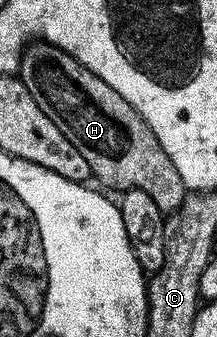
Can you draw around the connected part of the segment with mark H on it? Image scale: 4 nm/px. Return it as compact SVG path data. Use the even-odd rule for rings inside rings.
M31 43L24 48L17 76L25 83L29 95L33 95L33 103L37 103L37 107L41 107L41 111L45 111L45 115L49 115L49 119L57 123L61 135L65 135L65 139L69 139L69 143L73 143L73 147L77 147L77 151L85 155L85 163L89 163L91 176L96 182L100 181L100 186L108 185L103 186L108 190L145 191L145 195L149 195L149 199L157 203L164 215L177 212L189 195L187 184L183 182L181 175L177 175L173 159L165 155L161 143L157 143L157 135L153 135L145 119L141 119L139 112L129 103L125 103L125 99L121 99L121 95L117 95L117 91L113 91L113 87L109 87L105 79L93 75L93 71L85 68L76 57L69 55L64 49L46 43Z

